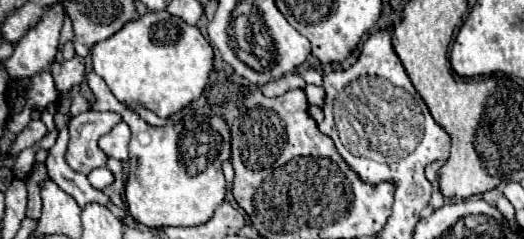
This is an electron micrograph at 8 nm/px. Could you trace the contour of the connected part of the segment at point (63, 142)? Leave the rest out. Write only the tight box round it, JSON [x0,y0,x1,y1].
[45,127,115,209]

